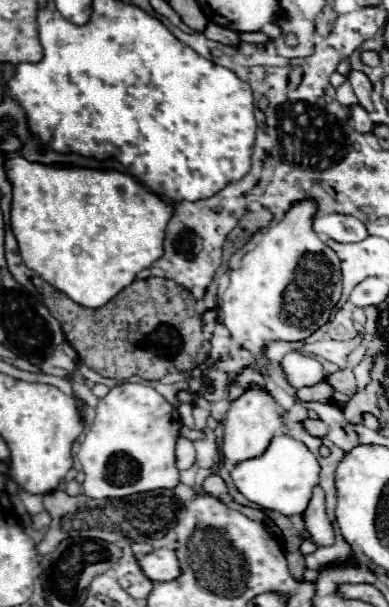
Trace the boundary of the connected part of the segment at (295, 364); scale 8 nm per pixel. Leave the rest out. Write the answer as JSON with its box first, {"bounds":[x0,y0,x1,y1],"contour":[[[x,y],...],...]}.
{"bounds":[282,352,324,386],"contour":[[[290,352],[282,360],[282,368],[290,380],[292,386],[314,386],[324,380],[324,368],[318,362],[318,358],[302,354],[302,352]]]}

